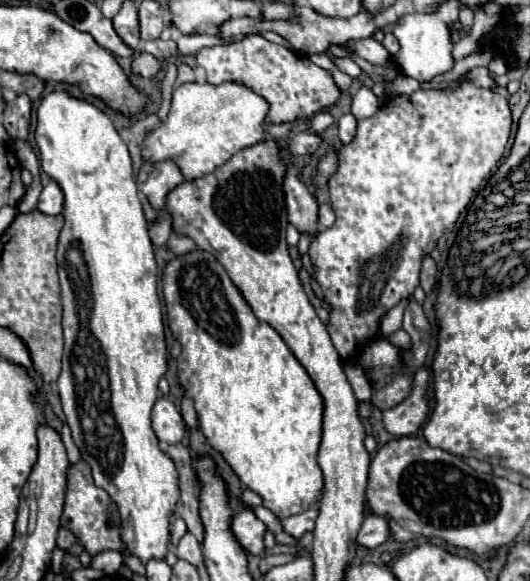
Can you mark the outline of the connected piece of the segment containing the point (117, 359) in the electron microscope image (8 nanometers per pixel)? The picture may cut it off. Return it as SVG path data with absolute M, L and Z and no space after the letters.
M60 90L60 92L50 92L42 98L40 106L38 106L38 124L36 124L36 146L40 152L40 166L42 170L58 182L58 186L62 188L64 194L64 228L60 232L60 240L58 240L58 250L56 250L56 260L58 260L58 276L60 276L60 300L62 300L62 328L64 328L64 356L62 356L62 374L58 378L58 392L60 392L60 400L62 400L62 408L66 414L66 422L72 430L72 438L76 442L76 446L80 448L82 458L92 466L92 476L96 486L104 488L110 498L114 500L114 504L118 506L120 512L120 530L122 530L122 540L126 542L126 552L124 554L136 554L144 564L150 558L164 558L168 552L168 544L170 544L170 518L174 512L174 502L178 502L178 474L174 474L174 462L170 462L170 458L166 458L166 454L162 454L162 450L158 448L158 438L152 430L152 422L150 422L150 412L154 402L158 400L158 380L164 376L167 371L168 350L166 342L164 342L164 324L162 324L162 306L160 306L160 298L158 298L158 288L156 288L156 260L154 260L154 246L148 238L148 222L144 218L142 212L142 204L138 198L138 186L134 180L134 172L132 172L132 162L130 162L130 154L126 144L122 142L118 130L114 128L112 120L94 104L80 100L80 98L72 98L68 92Z

